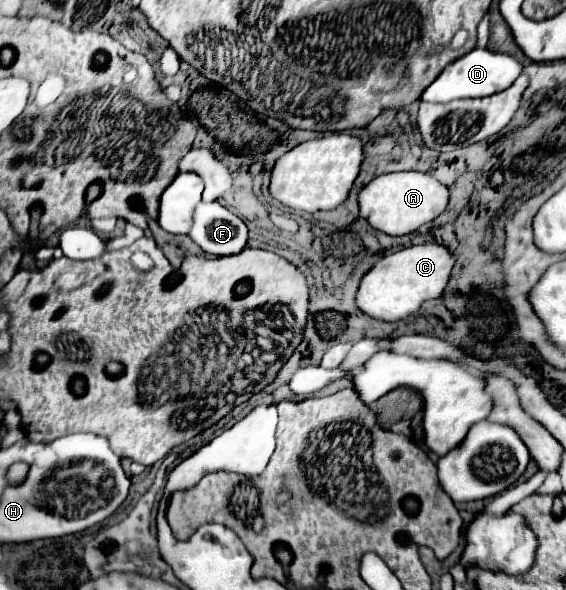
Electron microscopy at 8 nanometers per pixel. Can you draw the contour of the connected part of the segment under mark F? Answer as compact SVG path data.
M199 203L193 211L193 225L187 237L211 255L235 255L247 243L245 223L227 207L213 203Z

